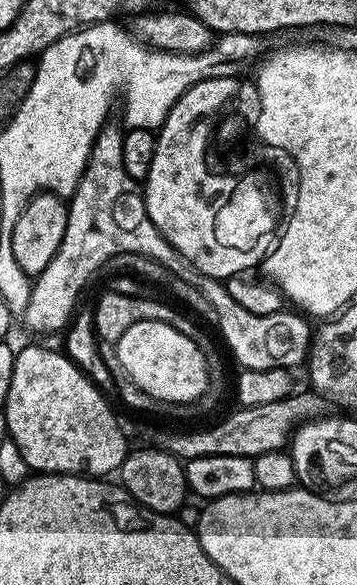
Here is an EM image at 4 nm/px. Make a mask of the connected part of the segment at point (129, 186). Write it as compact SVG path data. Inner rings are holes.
M114 121L108 122L95 138L87 167L83 170L74 195L69 199L61 249L57 249L53 261L45 265L43 272L34 276L21 322L39 335L51 335L59 330L62 332L70 324L80 302L79 294L90 281L91 274L99 270L102 272L115 255L138 253L153 257L177 277L189 281L189 285L205 293L209 305L217 309L217 330L223 334L222 342L225 347L227 342L226 350L229 355L231 350L232 357L240 363L238 366L242 370L295 369L299 362L300 366L308 358L313 338L313 327L306 323L308 320L291 309L268 315L254 315L249 313L249 309L241 309L241 305L229 297L226 286L220 280L202 275L184 255L169 245L149 217L140 184L131 179L129 173L125 173L125 131L120 127Z

